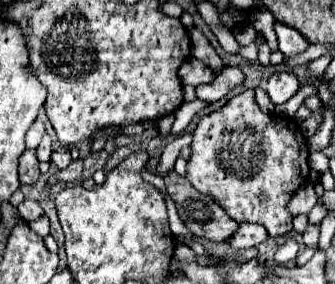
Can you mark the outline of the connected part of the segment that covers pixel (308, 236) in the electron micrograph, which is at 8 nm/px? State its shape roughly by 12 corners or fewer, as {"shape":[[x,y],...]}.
{"shape":[[308,223],[302,234],[305,245],[318,247],[319,225]]}

